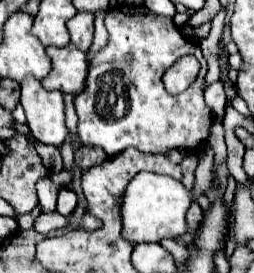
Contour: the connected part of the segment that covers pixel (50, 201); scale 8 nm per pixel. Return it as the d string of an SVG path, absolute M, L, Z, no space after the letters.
M63 169L61 173L55 173L37 181L37 195L39 195L41 211L53 211L59 189L67 187L71 181L73 181L73 171L69 169Z

